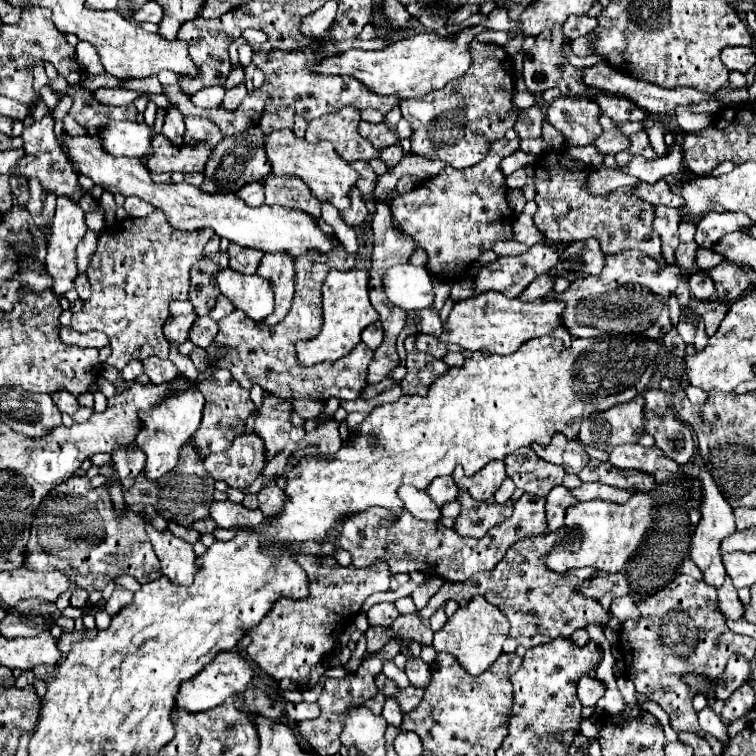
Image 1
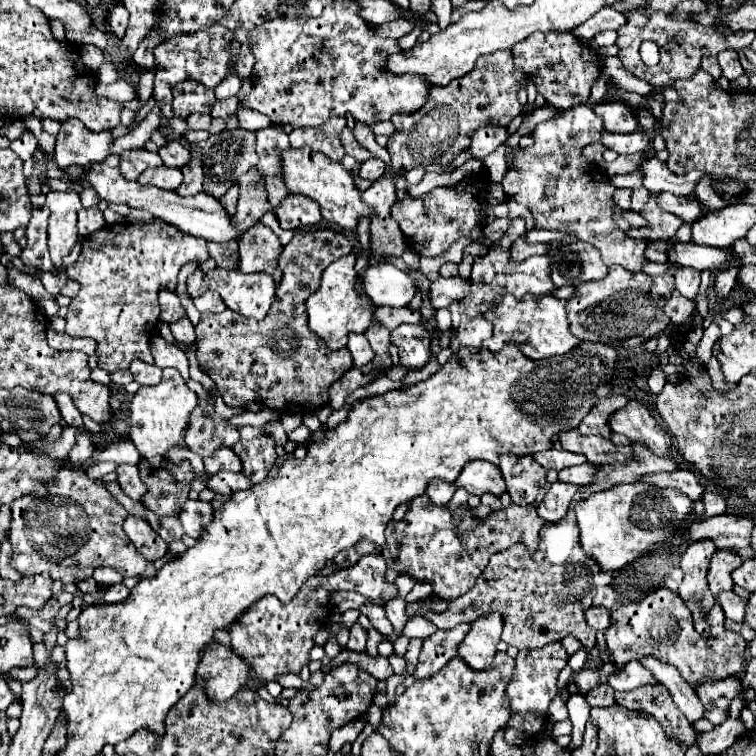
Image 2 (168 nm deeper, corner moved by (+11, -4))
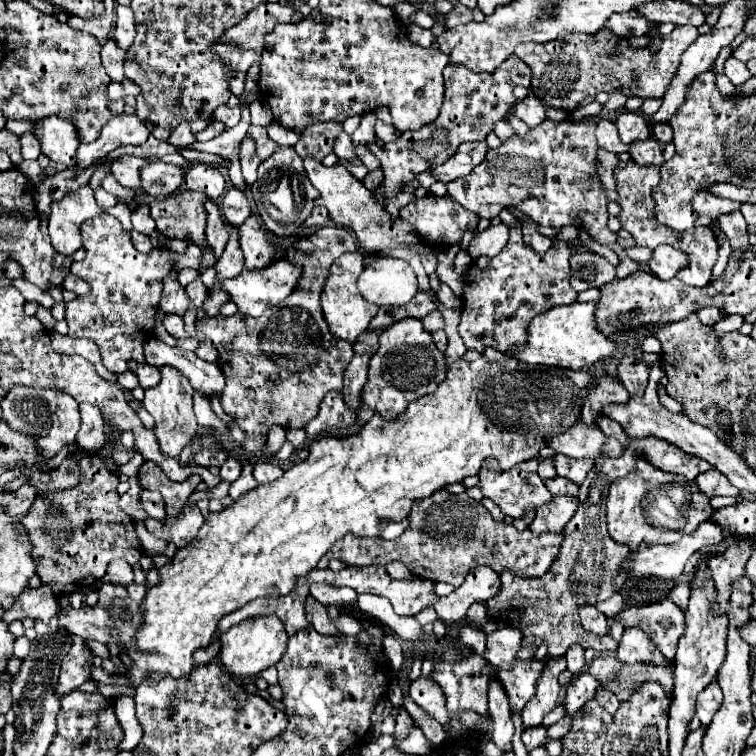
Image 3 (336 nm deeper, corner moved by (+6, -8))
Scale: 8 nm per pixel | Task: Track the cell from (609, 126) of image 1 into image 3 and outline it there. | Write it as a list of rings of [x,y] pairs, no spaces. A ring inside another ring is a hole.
[[[654,138],[646,140],[646,144],[630,144],[630,154],[632,154],[632,160],[642,166],[650,166],[650,164],[662,166],[666,162],[660,144]]]

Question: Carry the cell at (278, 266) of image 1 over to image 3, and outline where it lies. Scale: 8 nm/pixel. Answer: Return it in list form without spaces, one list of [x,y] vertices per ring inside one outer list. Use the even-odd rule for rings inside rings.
[[[250,216],[238,226],[238,236],[244,254],[244,266],[248,270],[266,268],[276,258],[276,248],[268,242],[268,232],[262,228],[256,216]]]

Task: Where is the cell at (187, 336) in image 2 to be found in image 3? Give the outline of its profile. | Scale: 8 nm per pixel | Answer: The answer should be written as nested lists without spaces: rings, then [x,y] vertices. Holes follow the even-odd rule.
[[[166,314],[166,316],[164,316],[164,328],[166,328],[166,330],[168,330],[168,334],[170,334],[170,336],[174,336],[176,340],[178,340],[178,338],[186,338],[182,316]]]

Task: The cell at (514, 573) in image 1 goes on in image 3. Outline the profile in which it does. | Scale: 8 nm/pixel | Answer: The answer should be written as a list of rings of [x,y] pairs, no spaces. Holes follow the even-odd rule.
[[[658,438],[632,440],[620,458],[598,456],[596,468],[590,470],[586,484],[580,486],[578,500],[582,500],[582,512],[578,512],[576,520],[572,520],[572,534],[568,534],[568,552],[562,552],[560,558],[554,560],[550,572],[542,578],[520,580],[518,576],[510,576],[510,572],[502,572],[502,588],[498,596],[488,602],[494,620],[506,622],[508,626],[522,630],[524,646],[540,646],[544,640],[554,638],[554,656],[564,656],[572,644],[580,644],[582,648],[594,648],[596,652],[614,652],[614,648],[618,648],[618,642],[612,636],[594,636],[586,632],[582,624],[578,624],[578,606],[598,604],[600,600],[614,594],[612,586],[622,580],[618,564],[626,560],[630,548],[610,540],[606,528],[606,492],[610,482],[634,470],[636,452],[640,452],[640,456],[646,456],[646,460],[650,460],[650,464],[654,464],[656,468],[662,468],[664,472],[672,474],[684,474],[688,480],[694,480],[694,476],[712,470],[708,462],[698,460],[696,456],[686,456],[684,452],[678,452],[678,448],[670,448],[670,444]]]

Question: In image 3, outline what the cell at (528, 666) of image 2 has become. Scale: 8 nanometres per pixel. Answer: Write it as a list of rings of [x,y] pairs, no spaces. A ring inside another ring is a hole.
[[[552,658],[550,664],[546,664],[540,680],[538,680],[538,690],[536,696],[526,704],[522,710],[522,720],[524,728],[530,726],[540,726],[542,718],[558,706],[560,700],[560,684],[558,684],[558,674],[566,668],[566,658]]]

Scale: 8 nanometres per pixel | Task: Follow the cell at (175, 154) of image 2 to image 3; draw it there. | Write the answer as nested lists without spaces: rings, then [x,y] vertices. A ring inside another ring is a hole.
[[[196,162],[186,170],[186,186],[188,186],[188,190],[202,192],[210,200],[216,202],[226,188],[226,180],[218,168]]]

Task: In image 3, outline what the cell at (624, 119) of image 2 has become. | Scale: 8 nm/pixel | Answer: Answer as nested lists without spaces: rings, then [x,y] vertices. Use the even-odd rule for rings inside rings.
[[[620,110],[616,116],[616,126],[618,126],[622,142],[626,144],[632,144],[636,140],[648,140],[652,136],[650,124],[642,114]]]

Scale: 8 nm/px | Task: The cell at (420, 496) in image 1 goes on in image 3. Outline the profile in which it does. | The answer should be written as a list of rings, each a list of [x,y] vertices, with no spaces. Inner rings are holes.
[[[400,520],[400,522],[386,522],[386,524],[382,524],[380,526],[380,538],[384,538],[384,540],[394,540],[394,538],[398,538],[404,530],[406,530],[406,526],[408,526],[408,520]]]

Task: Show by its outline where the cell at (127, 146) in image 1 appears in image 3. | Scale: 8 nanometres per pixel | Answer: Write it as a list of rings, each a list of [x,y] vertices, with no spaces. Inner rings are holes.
[[[46,116],[46,118],[34,120],[32,134],[38,138],[40,150],[46,158],[50,158],[52,162],[64,164],[68,168],[74,166],[76,148],[80,142],[70,122],[58,116]],[[38,130],[42,130],[40,136],[38,136]]]

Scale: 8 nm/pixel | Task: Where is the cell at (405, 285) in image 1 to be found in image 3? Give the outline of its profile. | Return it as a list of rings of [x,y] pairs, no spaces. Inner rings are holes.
[[[378,256],[358,276],[358,292],[376,306],[400,306],[418,292],[416,274],[408,262],[394,256]]]

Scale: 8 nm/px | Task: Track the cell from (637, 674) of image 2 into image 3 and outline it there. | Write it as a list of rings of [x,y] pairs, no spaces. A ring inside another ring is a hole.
[[[588,672],[574,676],[566,688],[566,698],[564,698],[566,716],[572,716],[574,712],[578,712],[578,708],[582,708],[582,704],[586,704],[586,700],[594,698],[596,686],[598,686],[598,682]]]

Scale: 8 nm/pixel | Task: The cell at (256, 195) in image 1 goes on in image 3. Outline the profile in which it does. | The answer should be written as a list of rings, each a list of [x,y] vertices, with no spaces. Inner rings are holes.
[[[230,188],[224,198],[222,198],[222,214],[226,218],[228,224],[232,226],[240,226],[248,216],[250,216],[250,204],[248,198],[242,190],[238,188]]]

